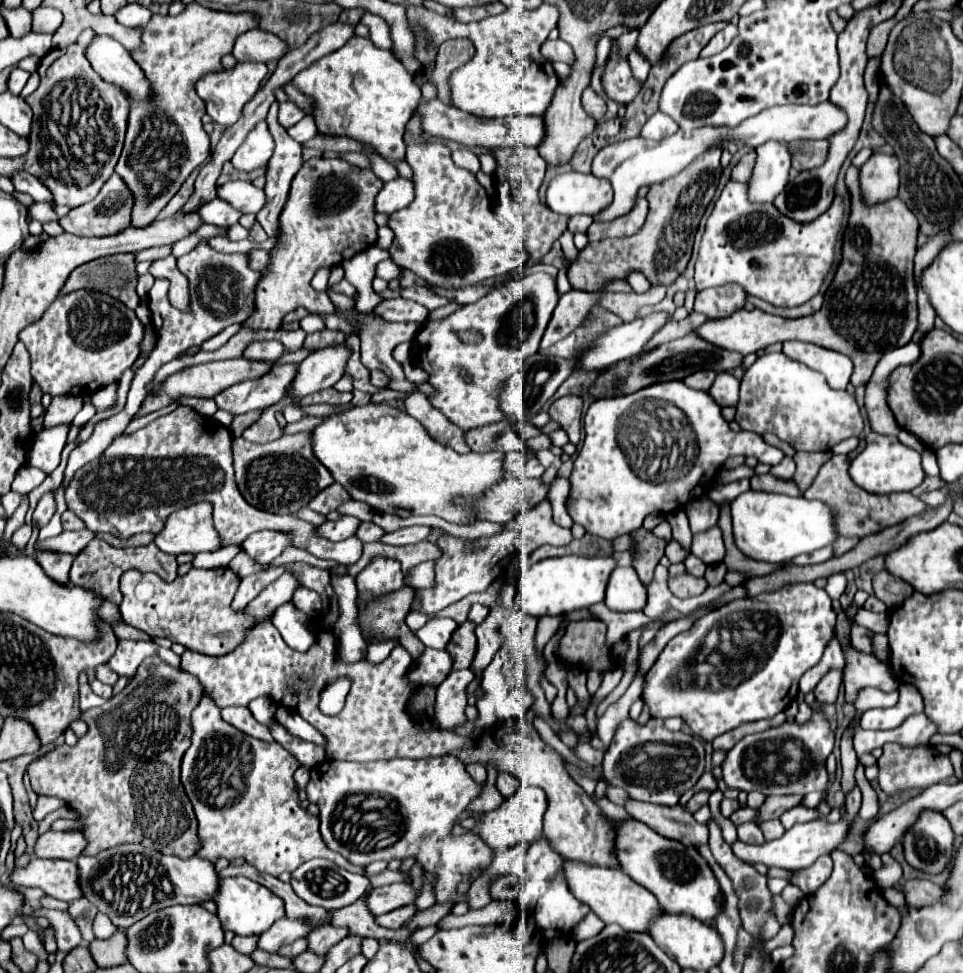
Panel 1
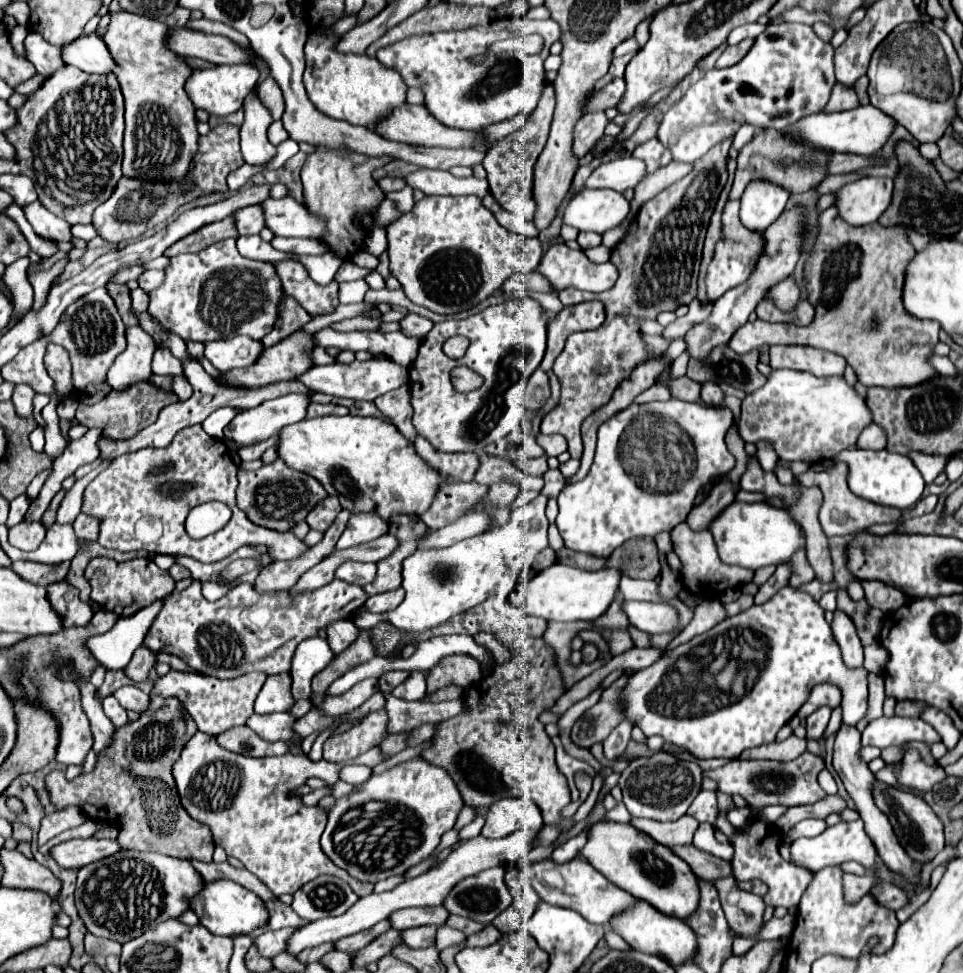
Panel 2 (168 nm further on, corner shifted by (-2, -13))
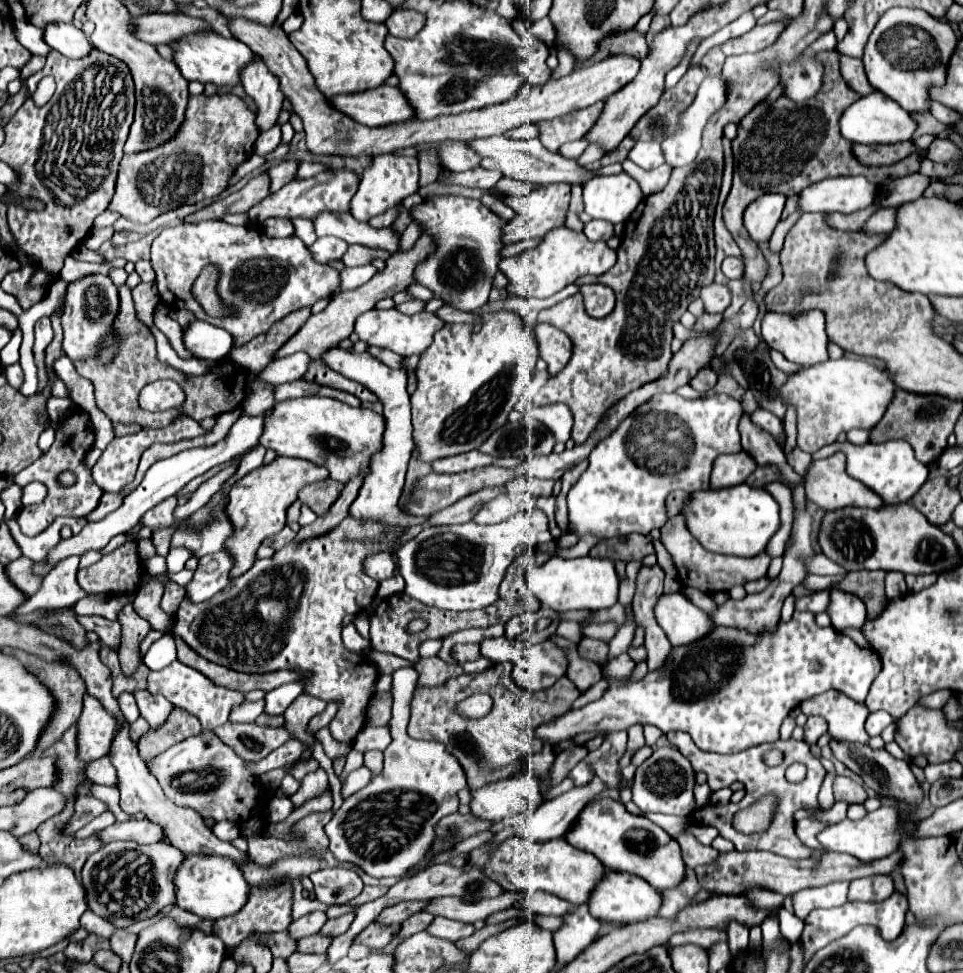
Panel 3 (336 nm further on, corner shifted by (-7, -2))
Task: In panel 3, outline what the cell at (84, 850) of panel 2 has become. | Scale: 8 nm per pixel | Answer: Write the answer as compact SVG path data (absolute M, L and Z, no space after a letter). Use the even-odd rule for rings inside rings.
M140 819L140 821L124 821L124 823L114 823L102 831L96 831L94 837L98 837L102 841L102 845L110 843L110 841L136 841L136 843L156 843L160 839L164 839L164 833L158 825Z

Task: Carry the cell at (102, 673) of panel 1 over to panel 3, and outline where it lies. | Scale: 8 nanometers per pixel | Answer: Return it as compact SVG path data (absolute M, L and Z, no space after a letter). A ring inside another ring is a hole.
M136 689L132 695L140 707L140 715L148 721L150 727L162 725L166 721L168 713L172 711L172 703L168 699L154 695L148 689Z

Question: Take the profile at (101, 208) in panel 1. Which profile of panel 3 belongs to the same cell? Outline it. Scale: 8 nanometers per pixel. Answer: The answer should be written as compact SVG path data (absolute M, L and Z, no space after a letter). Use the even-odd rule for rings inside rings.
M198 95L190 97L188 109L186 109L186 121L184 129L180 131L180 137L176 141L168 141L168 145L150 149L148 153L134 153L124 155L118 171L116 181L116 193L108 205L108 211L120 213L120 217L132 221L132 223L150 223L158 215L176 209L186 203L198 203L206 197L218 197L228 189L228 181L232 173L254 153L252 145L258 137L258 129L254 125L254 113L244 105L242 99L236 95Z

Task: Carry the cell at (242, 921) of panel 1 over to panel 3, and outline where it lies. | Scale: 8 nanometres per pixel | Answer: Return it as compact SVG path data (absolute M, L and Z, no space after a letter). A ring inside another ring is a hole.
M186 855L176 873L176 905L210 921L236 915L248 901L250 885L242 877L242 871L228 857L192 857Z

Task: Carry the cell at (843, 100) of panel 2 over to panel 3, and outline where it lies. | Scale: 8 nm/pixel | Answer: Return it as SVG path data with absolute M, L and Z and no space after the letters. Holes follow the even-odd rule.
M822 51L820 59L824 59L824 67L826 67L824 89L812 101L806 101L804 105L796 105L794 101L780 97L770 107L764 107L760 103L756 109L752 109L748 117L744 117L744 121L740 121L738 137L732 141L734 183L724 203L724 223L742 251L742 257L746 263L744 279L748 283L762 283L768 275L768 261L764 259L764 253L760 251L758 243L746 233L746 227L742 223L744 209L758 195L768 193L768 191L776 191L784 195L800 193L804 187L816 181L822 181L826 177L846 175L846 169L850 175L868 173L872 181L884 181L884 185L888 185L896 177L916 173L920 159L922 159L918 153L914 153L906 157L904 161L898 161L896 165L888 165L888 167L860 165L852 155L852 143L844 141L838 129L840 113L848 109L848 105L858 101L860 95L844 81L840 73L838 51Z

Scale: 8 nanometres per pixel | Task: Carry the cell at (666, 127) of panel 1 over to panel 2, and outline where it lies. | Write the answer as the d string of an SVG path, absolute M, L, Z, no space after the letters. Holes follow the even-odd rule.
M653 138L653 140L649 140L649 142L641 144L641 146L637 146L635 152L633 152L633 156L639 158L639 160L643 160L647 164L647 172L649 174L655 172L661 166L667 166L671 162L671 152L657 138Z

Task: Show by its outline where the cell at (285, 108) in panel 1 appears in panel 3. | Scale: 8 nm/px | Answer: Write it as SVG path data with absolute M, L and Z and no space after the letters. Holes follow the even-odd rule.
M276 123L272 129L264 131L258 135L256 143L254 143L254 153L256 155L268 155L272 153L278 145L282 143L282 131L280 131L280 125Z

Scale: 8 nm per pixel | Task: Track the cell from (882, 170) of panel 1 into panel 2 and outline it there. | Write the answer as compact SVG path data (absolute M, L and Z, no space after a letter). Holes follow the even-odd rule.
M865 176L861 180L841 186L835 192L835 206L839 216L847 220L847 224L863 226L877 222L877 218L889 206L891 194L893 194L891 178Z

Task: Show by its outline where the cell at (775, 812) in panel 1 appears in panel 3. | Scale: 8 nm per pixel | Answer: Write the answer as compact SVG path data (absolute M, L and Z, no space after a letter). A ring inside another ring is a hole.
M836 777L834 799L836 801L846 801L846 803L864 803L866 801L866 791L864 791L862 785L854 783L848 777Z

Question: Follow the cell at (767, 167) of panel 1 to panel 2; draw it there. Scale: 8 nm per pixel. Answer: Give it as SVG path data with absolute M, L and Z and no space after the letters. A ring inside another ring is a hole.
M755 180L741 196L741 224L751 232L765 232L785 210L789 194L771 182Z

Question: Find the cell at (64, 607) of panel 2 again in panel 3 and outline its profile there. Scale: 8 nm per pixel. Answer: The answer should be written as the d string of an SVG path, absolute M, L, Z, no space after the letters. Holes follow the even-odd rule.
M78 615L76 619L84 629L94 631L104 645L118 651L118 643L120 643L120 623L118 621L110 621L100 615Z

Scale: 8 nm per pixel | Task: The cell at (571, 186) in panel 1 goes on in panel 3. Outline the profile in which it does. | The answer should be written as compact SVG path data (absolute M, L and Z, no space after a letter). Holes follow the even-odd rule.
M626 173L594 177L584 185L584 211L592 219L622 223L642 199L640 185Z

